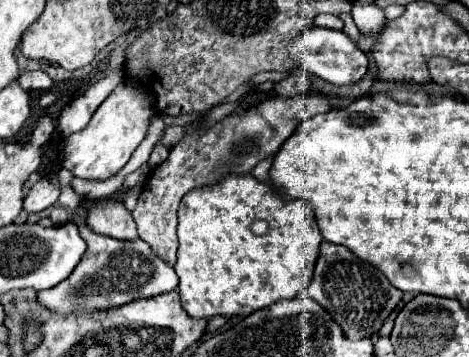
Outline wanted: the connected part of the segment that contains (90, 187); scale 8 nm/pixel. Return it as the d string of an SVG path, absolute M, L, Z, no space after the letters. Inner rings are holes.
M123 169L119 175L115 175L115 177L107 179L107 181L85 181L85 179L73 179L71 187L73 187L73 191L75 191L77 195L81 195L81 197L89 197L91 201L107 199L107 197L111 197L111 195L121 187L121 183L123 183L121 177L125 177L125 175L129 175L127 169Z

